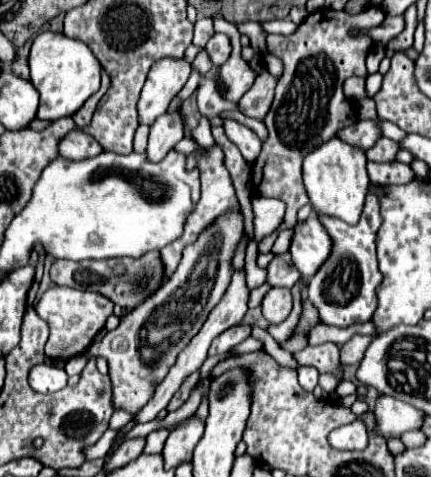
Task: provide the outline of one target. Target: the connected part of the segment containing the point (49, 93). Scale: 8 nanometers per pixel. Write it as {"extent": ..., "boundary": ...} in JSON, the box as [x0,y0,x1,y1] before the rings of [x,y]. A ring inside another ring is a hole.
{"extent":[29,31,101,121],"boundary":[[[45,31],[37,35],[31,47],[29,55],[29,67],[31,67],[31,83],[41,95],[37,119],[55,121],[61,117],[71,117],[77,113],[83,103],[99,91],[101,85],[101,65],[91,53],[91,49],[77,39],[69,39],[61,33]]]}

